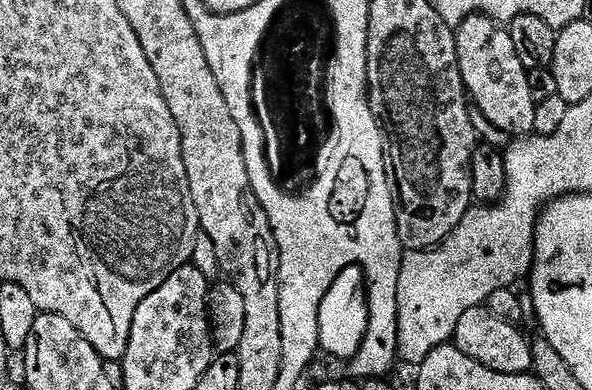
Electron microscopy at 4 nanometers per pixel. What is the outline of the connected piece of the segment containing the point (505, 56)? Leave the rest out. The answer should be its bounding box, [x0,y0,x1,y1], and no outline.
[456,16,537,138]

